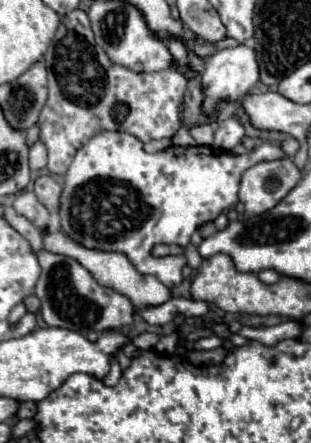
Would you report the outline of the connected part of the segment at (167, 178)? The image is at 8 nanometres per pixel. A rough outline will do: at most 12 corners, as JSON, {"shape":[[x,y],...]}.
{"shape":[[101,131],[67,169],[61,227],[173,289],[245,169],[283,157],[201,145],[147,153]]}

